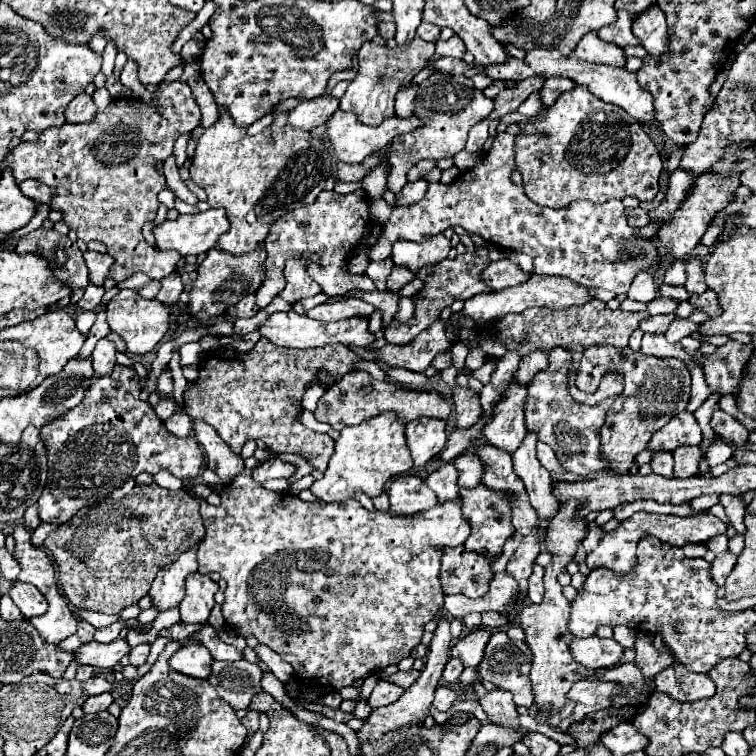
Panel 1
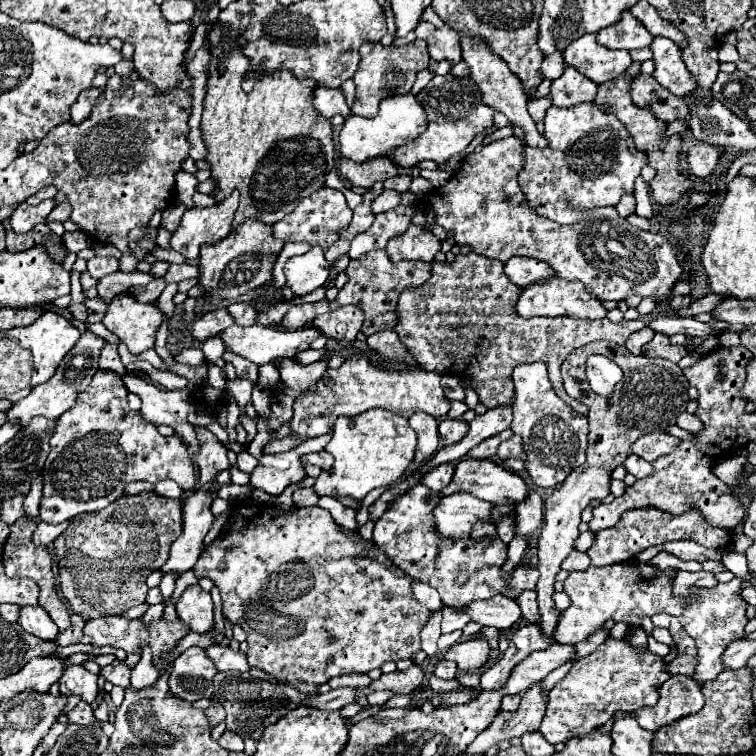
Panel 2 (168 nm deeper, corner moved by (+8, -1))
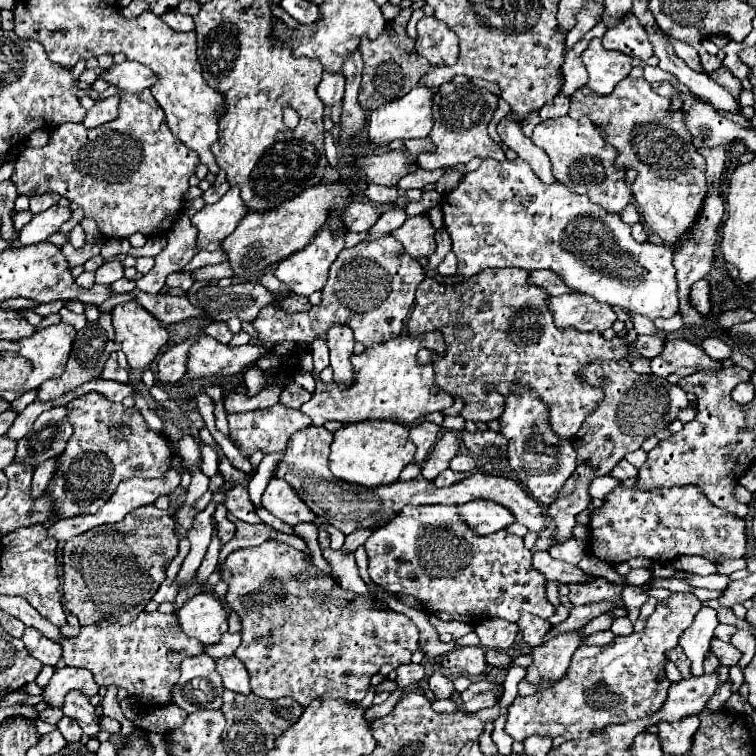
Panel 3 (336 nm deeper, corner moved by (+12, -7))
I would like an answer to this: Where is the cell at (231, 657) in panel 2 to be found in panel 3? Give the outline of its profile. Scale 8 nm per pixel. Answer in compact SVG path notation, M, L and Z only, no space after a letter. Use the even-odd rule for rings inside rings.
M234 656L220 658L220 660L216 660L216 670L220 672L224 686L228 690L240 692L240 694L252 694L250 684L248 684L248 672L246 672L244 664L240 664L240 660L236 660Z

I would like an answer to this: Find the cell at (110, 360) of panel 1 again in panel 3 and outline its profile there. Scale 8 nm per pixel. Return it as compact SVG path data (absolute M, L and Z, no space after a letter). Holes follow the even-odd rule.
M112 354L112 356L108 358L108 362L106 362L100 378L102 378L102 380L114 380L114 382L120 382L120 384L126 384L126 382L128 382L128 372L118 366L116 354Z

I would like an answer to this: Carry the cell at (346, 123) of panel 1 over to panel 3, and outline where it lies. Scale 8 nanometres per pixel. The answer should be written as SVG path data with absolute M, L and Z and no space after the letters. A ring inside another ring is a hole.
M416 84L406 96L392 100L388 104L382 104L380 108L376 108L374 112L370 112L368 118L368 136L370 142L376 146L386 146L388 142L400 138L426 138L434 126L434 118L432 118L432 98L436 94L436 88L426 88L422 84Z

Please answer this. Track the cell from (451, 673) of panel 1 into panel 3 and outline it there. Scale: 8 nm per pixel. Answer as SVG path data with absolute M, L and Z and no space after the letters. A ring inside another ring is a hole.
M434 672L430 678L428 678L428 686L432 690L432 694L438 698L438 700L444 700L444 698L452 698L454 694L454 684L452 680L448 680L444 674L440 672Z

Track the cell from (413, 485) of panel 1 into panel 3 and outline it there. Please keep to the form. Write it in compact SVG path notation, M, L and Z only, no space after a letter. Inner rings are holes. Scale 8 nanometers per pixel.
M408 506L392 520L392 524L388 524L388 528L374 532L366 540L364 548L370 560L370 578L380 588L416 598L430 614L438 616L440 620L458 620L478 626L486 618L504 618L518 622L522 612L530 612L544 620L554 614L554 606L546 600L544 594L546 578L538 572L532 572L532 552L524 546L524 540L506 530L478 536L470 530L468 524L464 524L456 506Z

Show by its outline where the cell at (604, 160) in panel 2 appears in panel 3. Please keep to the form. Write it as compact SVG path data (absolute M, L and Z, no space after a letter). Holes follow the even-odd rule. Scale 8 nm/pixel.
M570 116L544 120L534 128L532 140L548 154L554 178L572 192L588 196L590 202L600 204L604 210L614 214L620 214L632 202L632 192L624 182L626 172L616 170L614 166L616 150L604 142L598 128L586 116L580 120L572 120Z

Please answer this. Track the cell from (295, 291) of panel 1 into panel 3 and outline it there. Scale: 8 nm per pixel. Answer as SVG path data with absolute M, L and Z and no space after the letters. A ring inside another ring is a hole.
M320 230L312 242L278 262L274 276L288 286L292 294L310 296L318 292L326 278L328 268L344 248L344 236L334 236L332 230Z

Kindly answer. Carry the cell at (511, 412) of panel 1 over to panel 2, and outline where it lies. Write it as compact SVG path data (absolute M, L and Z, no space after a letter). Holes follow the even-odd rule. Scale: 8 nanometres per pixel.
M510 428L504 430L504 432L500 432L498 436L490 436L490 438L482 440L478 446L474 446L474 448L468 452L468 456L470 456L470 458L494 458L496 452L498 452L498 446L500 446L504 440L508 440L508 438L512 438L512 430L510 430Z

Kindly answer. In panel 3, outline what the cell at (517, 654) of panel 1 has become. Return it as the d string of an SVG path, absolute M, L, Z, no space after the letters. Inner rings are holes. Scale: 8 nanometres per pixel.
M678 592L668 598L666 604L656 606L656 612L648 618L646 630L640 634L616 636L614 642L606 646L580 646L572 658L566 678L554 682L550 688L538 690L536 694L515 698L508 708L504 732L518 742L532 734L576 740L602 732L608 724L624 724L638 720L640 716L650 716L660 708L660 704L664 704L672 684L664 672L664 652L678 644L680 634L692 624L694 614L700 608L702 602L694 594ZM600 684L614 696L598 696Z

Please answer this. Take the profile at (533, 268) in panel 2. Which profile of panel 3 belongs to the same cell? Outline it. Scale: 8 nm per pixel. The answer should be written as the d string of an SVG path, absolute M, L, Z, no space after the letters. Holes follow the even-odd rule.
M540 270L540 272L530 272L530 282L536 286L542 286L544 290L548 290L550 296L562 296L562 294L570 294L570 292L578 292L574 288L570 288L568 284L564 284L564 280L560 276L556 276L554 272L548 270Z

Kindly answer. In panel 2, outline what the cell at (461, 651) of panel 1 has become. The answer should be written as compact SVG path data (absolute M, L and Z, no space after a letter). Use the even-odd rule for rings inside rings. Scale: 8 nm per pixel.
M472 638L452 646L444 654L444 658L456 662L458 670L474 670L488 662L488 654L490 654L490 646L486 638Z

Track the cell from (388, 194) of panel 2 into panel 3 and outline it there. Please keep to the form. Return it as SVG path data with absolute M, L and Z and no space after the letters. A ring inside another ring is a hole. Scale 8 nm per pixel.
M354 202L348 208L344 208L340 212L342 224L350 230L350 232L366 232L374 226L374 222L378 220L380 210L368 202Z

